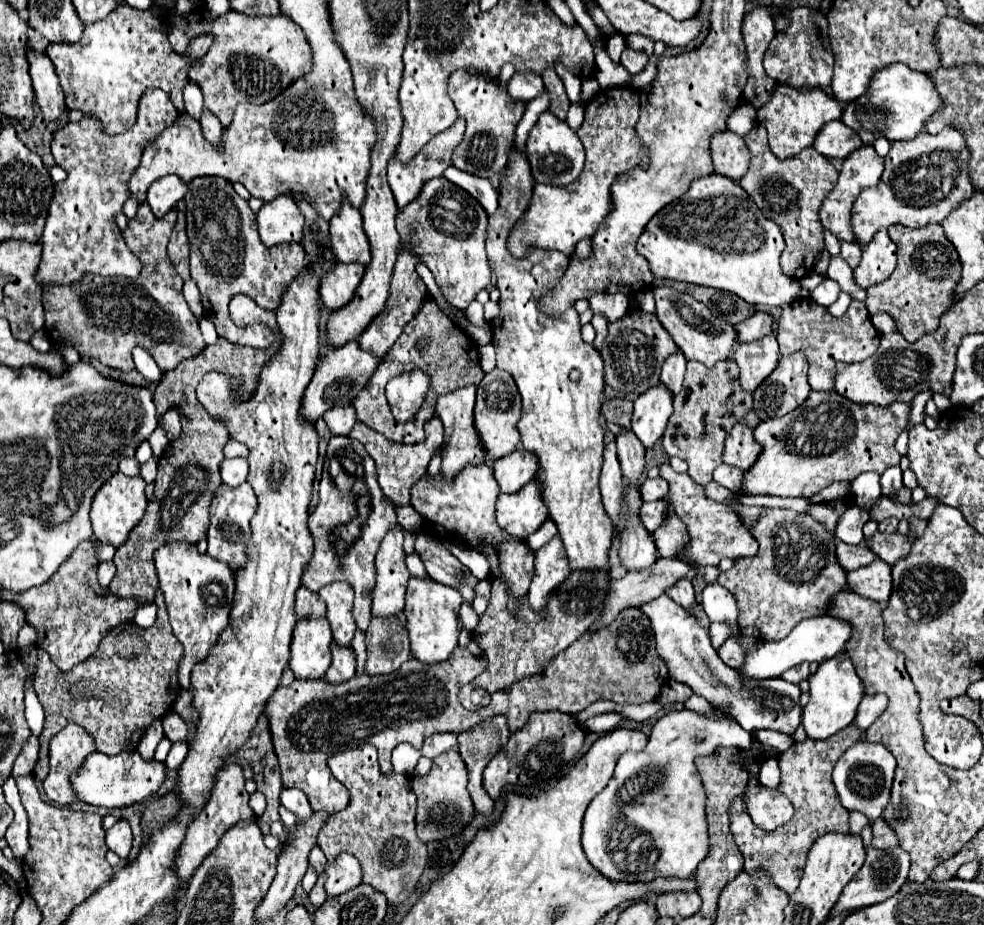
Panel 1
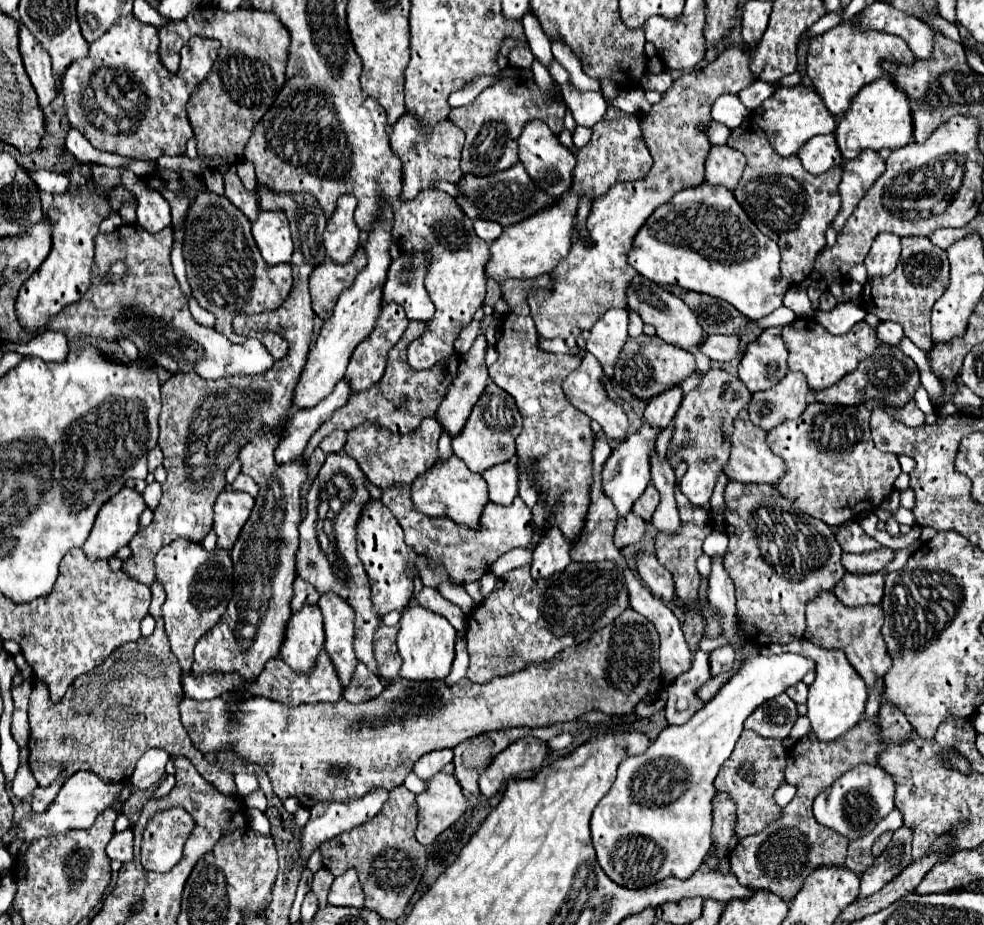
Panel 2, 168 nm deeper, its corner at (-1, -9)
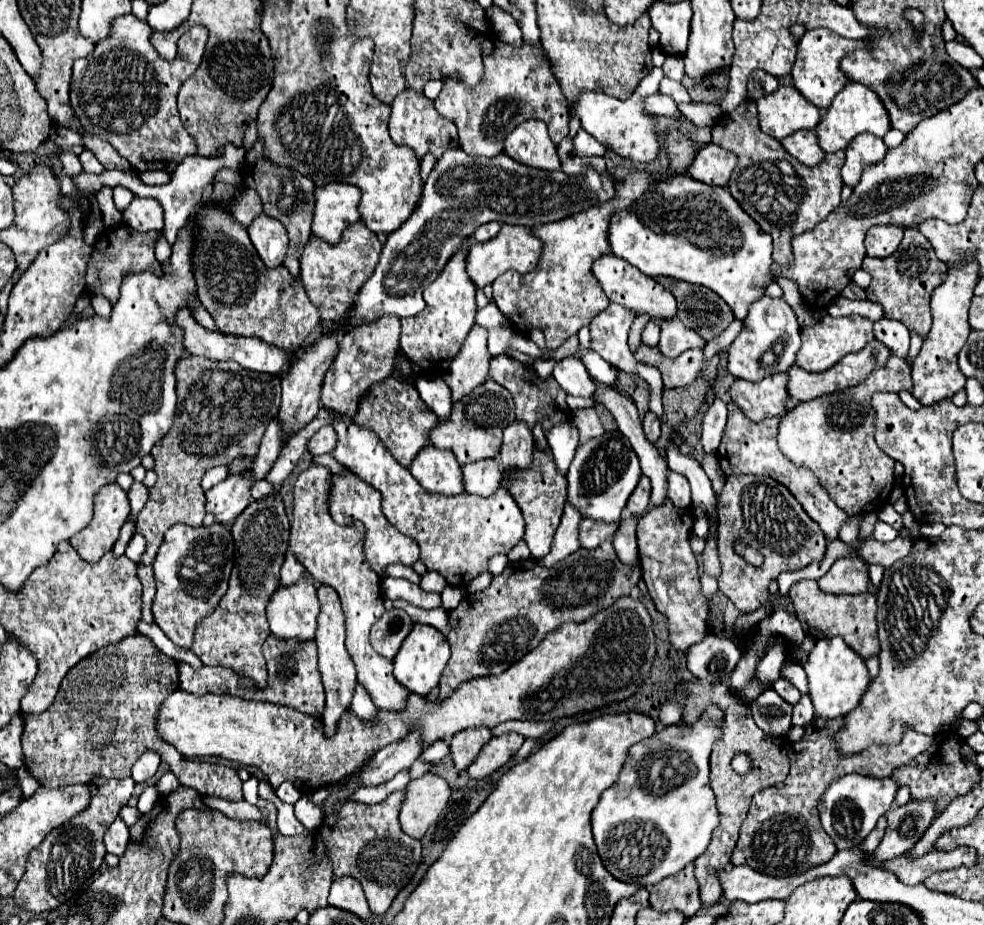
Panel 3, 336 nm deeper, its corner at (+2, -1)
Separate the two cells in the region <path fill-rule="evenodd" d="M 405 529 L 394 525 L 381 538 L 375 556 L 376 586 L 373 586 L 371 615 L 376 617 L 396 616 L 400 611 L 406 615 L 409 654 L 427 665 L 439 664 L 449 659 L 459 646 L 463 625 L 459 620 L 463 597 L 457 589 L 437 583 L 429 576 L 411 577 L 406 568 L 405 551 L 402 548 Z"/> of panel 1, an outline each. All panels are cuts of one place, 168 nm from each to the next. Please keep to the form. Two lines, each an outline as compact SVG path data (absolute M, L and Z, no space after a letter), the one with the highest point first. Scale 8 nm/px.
M394 525L381 538L375 556L376 586L373 586L371 615L396 616L404 610L410 573L402 548L405 529Z
M429 576L411 577L407 583L404 615L408 630L409 654L417 661L427 665L439 664L449 659L454 649L459 646L459 636L463 625L459 620L463 597L457 589L437 583Z

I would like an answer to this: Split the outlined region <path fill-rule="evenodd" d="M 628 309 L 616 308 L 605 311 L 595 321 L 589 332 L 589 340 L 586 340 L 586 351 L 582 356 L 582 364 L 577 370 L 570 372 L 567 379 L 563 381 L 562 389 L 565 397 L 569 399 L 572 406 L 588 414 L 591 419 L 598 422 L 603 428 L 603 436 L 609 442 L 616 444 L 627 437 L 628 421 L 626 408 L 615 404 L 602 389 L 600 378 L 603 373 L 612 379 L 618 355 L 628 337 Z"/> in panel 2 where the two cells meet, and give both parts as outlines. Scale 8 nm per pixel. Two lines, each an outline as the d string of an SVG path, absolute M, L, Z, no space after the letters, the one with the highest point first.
M616 308L605 311L595 321L586 340L586 351L601 364L606 377L612 379L618 355L628 337L628 309Z
M585 351L584 356L582 356L582 364L577 367L577 370L568 374L567 379L563 381L562 389L571 405L598 422L603 428L603 436L609 442L616 444L627 437L628 417L626 408L615 404L602 389L600 378L603 373L602 366L597 358L594 358L590 352Z

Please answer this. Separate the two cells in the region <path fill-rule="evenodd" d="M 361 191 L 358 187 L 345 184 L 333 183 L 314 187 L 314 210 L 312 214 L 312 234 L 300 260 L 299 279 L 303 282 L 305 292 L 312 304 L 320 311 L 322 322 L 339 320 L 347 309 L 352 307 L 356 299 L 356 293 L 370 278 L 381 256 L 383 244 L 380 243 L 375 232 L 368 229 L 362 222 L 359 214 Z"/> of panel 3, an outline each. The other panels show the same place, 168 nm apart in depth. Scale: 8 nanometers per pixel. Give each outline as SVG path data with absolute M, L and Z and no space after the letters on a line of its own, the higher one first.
M333 182L315 186L312 233L326 243L337 244L347 226L361 220L360 202L361 191L356 186Z
M362 220L347 226L337 244L326 243L326 240L311 234L299 258L299 279L308 298L320 311L322 322L339 320L352 307L356 293L376 267L382 246L376 233L368 229Z

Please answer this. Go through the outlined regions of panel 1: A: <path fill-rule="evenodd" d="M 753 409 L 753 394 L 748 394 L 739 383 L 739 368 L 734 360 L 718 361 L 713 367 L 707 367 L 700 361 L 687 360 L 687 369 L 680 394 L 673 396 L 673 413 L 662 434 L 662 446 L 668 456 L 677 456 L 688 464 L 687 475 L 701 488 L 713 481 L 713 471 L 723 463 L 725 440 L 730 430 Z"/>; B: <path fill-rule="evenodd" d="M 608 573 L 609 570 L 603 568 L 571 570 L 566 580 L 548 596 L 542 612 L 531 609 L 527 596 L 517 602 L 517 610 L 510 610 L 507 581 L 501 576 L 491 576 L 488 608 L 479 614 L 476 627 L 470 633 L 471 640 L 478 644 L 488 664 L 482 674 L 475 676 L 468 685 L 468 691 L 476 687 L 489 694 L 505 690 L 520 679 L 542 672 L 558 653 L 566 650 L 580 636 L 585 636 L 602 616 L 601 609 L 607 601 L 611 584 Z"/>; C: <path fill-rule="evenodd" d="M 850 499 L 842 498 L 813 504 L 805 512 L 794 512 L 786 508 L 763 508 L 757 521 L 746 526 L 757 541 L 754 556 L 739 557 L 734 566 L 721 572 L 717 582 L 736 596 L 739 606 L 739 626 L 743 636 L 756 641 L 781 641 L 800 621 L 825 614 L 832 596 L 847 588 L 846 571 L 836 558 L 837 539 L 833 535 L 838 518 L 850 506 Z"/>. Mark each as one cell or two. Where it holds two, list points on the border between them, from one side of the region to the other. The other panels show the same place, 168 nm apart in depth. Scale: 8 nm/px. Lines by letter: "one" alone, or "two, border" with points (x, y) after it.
A: one
B: one
C: two, border (806, 510), (815, 520), (832, 533)

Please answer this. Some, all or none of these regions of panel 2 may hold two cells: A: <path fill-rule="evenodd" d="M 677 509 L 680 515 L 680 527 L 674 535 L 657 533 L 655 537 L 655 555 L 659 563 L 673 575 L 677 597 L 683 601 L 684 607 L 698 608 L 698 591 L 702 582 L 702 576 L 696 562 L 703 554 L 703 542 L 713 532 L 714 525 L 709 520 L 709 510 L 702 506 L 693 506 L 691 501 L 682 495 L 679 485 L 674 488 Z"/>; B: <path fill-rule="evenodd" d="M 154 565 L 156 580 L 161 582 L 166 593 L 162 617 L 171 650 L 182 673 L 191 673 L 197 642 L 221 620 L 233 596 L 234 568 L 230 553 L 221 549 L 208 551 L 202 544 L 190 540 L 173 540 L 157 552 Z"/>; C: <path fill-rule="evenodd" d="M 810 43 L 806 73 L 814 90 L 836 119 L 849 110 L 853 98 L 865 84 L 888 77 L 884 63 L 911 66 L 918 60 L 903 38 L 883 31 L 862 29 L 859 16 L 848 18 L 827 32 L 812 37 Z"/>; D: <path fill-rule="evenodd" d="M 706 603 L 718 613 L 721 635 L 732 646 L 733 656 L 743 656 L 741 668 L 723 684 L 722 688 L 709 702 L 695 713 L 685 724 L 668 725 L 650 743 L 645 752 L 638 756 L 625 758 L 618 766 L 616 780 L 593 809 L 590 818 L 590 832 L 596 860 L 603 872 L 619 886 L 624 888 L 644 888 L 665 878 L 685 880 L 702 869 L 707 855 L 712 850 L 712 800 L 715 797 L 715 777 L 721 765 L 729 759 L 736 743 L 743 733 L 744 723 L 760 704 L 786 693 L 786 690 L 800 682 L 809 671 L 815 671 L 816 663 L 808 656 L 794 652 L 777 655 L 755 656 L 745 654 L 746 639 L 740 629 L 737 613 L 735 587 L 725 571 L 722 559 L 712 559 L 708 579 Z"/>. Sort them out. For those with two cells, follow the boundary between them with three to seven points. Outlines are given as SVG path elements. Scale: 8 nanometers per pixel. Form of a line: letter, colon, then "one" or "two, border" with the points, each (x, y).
A: one
B: one
C: one
D: one

